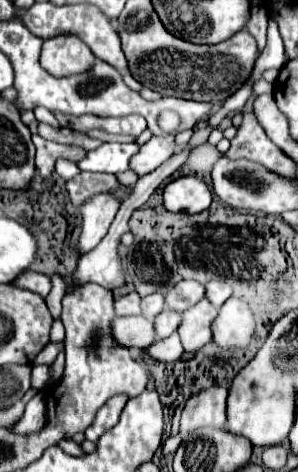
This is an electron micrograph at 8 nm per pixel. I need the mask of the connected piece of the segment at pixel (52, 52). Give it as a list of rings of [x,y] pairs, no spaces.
[[[54,36],[44,40],[40,64],[52,76],[70,76],[78,72],[86,72],[96,58],[90,48],[78,40],[78,36]]]

